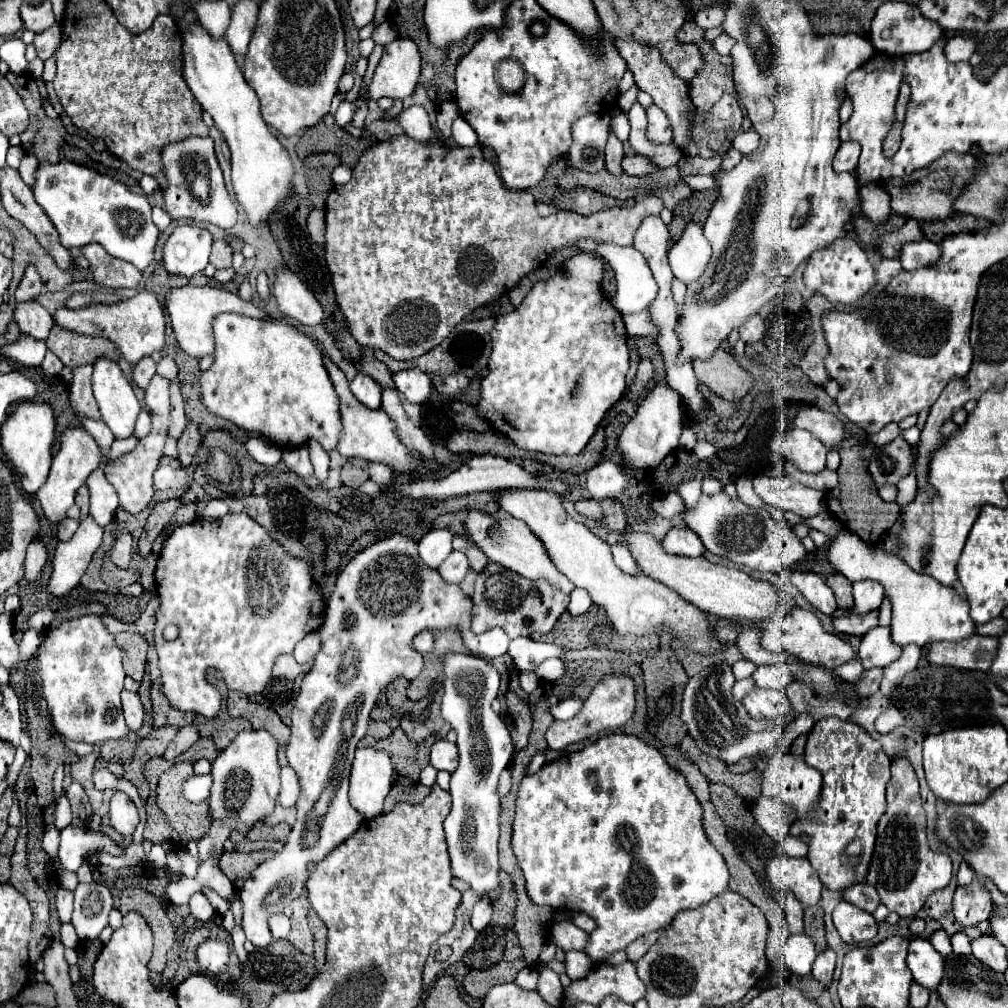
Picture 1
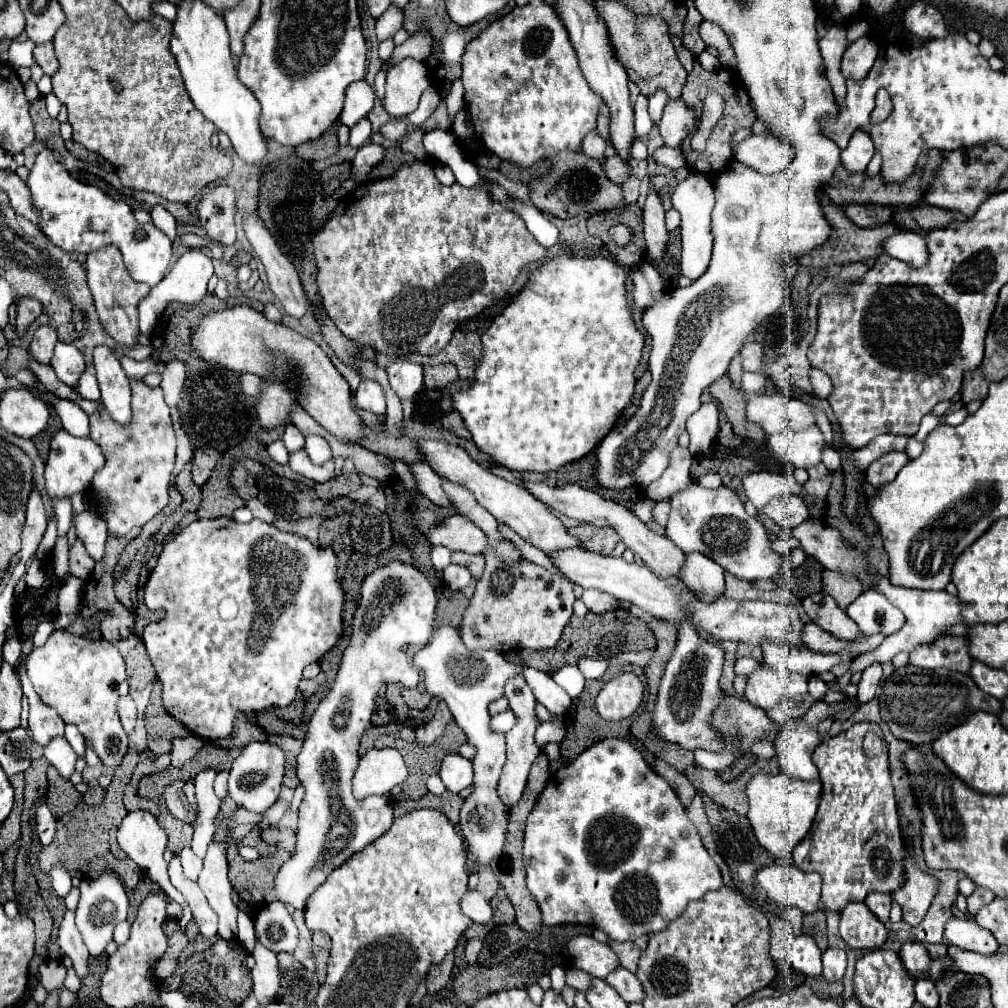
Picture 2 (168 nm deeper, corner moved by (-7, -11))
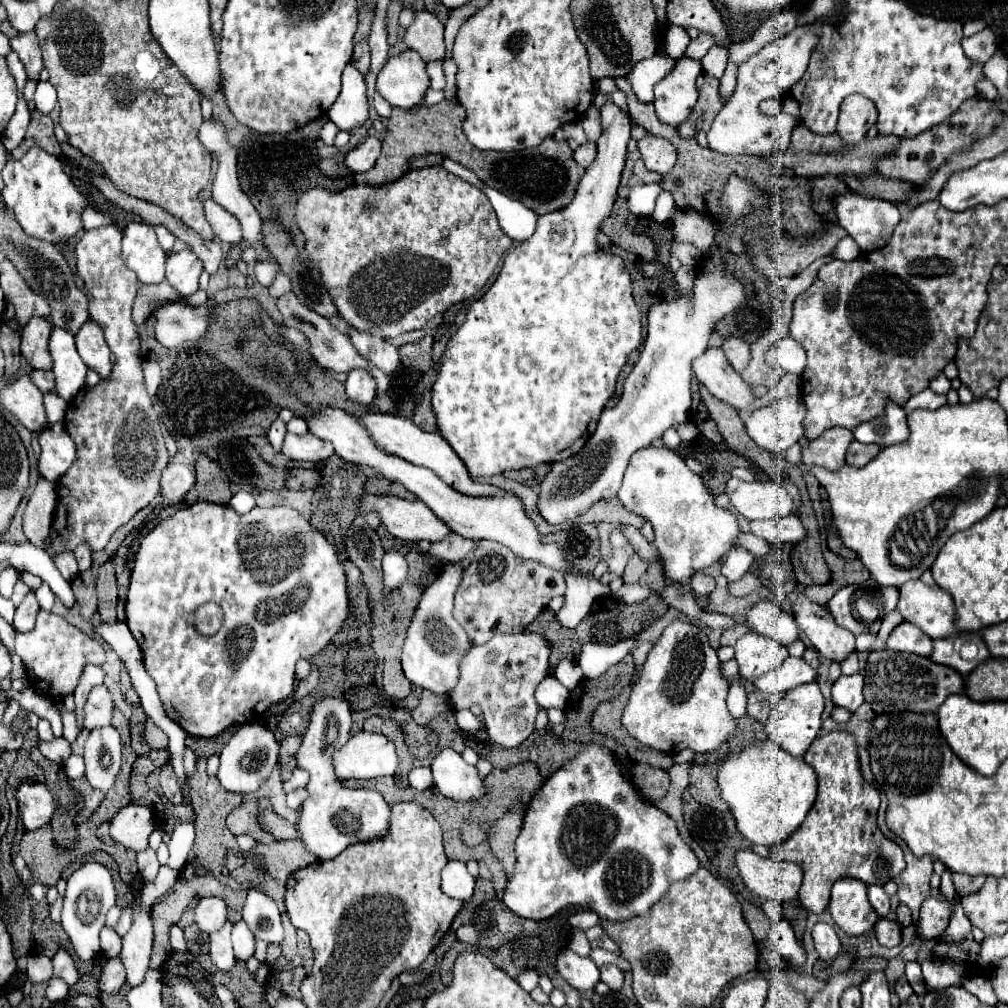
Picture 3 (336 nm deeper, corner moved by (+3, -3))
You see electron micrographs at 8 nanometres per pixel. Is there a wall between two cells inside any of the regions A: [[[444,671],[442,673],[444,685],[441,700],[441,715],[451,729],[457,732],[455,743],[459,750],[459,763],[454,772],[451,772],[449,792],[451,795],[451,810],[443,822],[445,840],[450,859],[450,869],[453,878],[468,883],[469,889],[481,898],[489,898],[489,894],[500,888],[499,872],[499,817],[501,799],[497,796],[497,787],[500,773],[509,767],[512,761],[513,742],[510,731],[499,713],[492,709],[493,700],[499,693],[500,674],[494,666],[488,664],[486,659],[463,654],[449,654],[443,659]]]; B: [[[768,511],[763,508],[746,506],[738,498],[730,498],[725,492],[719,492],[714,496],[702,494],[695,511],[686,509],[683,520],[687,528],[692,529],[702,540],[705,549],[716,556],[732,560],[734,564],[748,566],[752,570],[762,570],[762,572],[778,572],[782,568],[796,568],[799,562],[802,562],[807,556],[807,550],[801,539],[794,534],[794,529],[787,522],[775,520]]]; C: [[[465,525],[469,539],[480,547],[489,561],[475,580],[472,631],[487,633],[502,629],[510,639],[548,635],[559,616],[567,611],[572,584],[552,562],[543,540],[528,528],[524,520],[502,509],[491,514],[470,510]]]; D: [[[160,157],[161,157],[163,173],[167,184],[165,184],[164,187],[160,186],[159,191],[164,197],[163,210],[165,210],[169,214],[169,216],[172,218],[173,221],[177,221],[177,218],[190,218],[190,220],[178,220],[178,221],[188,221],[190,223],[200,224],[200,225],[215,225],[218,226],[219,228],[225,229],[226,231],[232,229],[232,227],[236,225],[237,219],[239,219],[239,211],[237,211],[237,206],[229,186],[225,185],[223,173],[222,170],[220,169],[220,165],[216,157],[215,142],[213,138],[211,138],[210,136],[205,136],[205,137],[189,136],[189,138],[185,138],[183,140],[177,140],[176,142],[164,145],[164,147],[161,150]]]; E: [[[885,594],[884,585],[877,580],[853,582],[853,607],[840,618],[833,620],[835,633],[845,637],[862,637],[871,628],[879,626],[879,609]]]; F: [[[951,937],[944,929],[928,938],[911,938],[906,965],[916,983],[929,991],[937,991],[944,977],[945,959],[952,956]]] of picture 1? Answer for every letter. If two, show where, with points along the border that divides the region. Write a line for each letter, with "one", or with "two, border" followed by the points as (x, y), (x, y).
A: one
B: one
C: two, border (489, 562), (498, 563), (529, 579), (539, 579), (549, 583), (568, 594)
D: one
E: two, border (878, 609), (871, 609), (863, 613), (846, 613)
F: two, border (927, 939), (935, 948), (945, 958)

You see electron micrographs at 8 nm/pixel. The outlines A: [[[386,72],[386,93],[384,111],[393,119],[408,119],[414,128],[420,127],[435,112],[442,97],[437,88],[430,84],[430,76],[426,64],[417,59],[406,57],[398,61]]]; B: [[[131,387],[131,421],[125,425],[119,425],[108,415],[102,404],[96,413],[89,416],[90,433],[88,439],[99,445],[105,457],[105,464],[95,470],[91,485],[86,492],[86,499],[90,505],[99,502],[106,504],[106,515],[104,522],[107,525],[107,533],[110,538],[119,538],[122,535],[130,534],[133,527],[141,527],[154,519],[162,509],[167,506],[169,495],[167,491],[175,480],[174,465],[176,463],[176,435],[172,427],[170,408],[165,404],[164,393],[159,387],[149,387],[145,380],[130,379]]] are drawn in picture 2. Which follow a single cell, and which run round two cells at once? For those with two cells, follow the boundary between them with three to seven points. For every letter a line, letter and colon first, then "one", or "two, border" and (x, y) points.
A: two, border (430, 84), (420, 95), (418, 105), (407, 118)
B: one

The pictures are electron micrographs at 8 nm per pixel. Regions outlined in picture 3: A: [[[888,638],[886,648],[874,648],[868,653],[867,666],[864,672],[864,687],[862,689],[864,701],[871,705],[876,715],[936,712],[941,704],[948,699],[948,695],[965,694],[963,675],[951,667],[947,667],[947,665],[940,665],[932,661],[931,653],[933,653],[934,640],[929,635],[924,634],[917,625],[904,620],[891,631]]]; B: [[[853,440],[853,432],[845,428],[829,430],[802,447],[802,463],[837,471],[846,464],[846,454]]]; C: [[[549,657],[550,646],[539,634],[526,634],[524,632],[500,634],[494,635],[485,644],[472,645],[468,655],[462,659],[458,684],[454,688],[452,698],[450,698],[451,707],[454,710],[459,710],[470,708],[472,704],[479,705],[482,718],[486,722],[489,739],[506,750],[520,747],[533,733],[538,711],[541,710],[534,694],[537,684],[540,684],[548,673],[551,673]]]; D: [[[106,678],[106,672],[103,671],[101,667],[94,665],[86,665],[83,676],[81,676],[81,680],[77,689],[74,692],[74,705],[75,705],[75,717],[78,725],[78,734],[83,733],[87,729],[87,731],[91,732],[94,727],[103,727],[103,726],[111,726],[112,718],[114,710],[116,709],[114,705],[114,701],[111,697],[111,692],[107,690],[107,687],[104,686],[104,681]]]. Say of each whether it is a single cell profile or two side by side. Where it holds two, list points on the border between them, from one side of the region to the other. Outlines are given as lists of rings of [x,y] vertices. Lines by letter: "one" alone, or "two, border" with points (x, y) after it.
A: two, border (886, 648), (913, 652), (930, 658)
B: one
C: one
D: two, border (103, 685), (98, 684), (85, 699), (82, 712), (82, 724), (85, 729)

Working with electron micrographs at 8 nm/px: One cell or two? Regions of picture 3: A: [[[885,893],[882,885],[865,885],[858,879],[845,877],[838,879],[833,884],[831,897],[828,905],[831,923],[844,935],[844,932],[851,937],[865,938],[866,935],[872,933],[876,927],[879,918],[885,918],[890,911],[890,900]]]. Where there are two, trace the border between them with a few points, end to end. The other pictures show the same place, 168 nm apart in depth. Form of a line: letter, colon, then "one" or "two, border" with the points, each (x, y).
A: two, border (868, 885), (866, 887), (868, 902), (879, 917)

